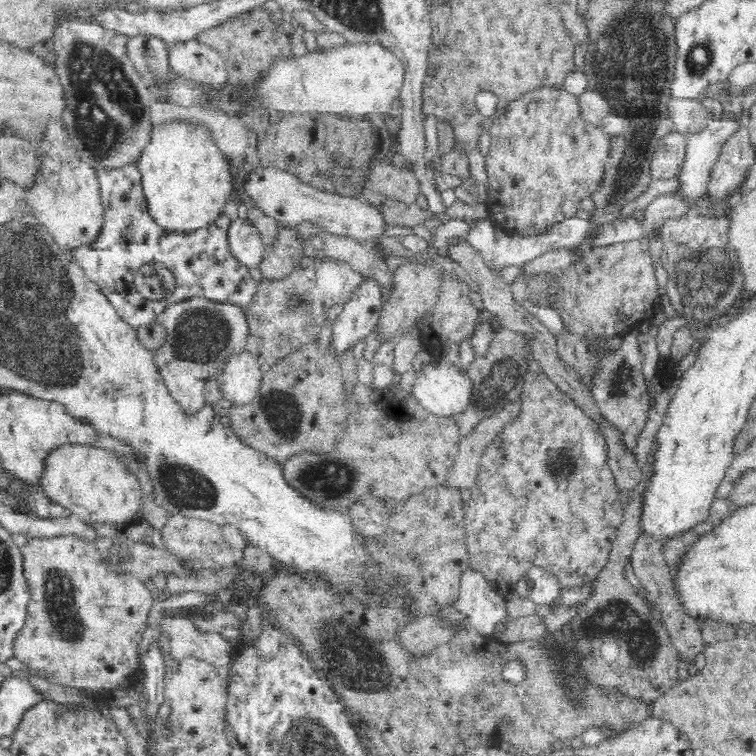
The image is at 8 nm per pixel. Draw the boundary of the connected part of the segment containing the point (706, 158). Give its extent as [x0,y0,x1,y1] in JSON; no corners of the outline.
[676,118,738,210]

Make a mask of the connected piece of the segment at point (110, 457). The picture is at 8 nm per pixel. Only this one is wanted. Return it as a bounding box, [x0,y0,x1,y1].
[42,444,142,525]

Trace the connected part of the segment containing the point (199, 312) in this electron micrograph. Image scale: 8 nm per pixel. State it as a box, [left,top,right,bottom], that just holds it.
[154,295,248,413]

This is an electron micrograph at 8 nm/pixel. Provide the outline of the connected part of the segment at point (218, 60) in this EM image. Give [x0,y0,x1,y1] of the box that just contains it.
[167,38,228,89]

